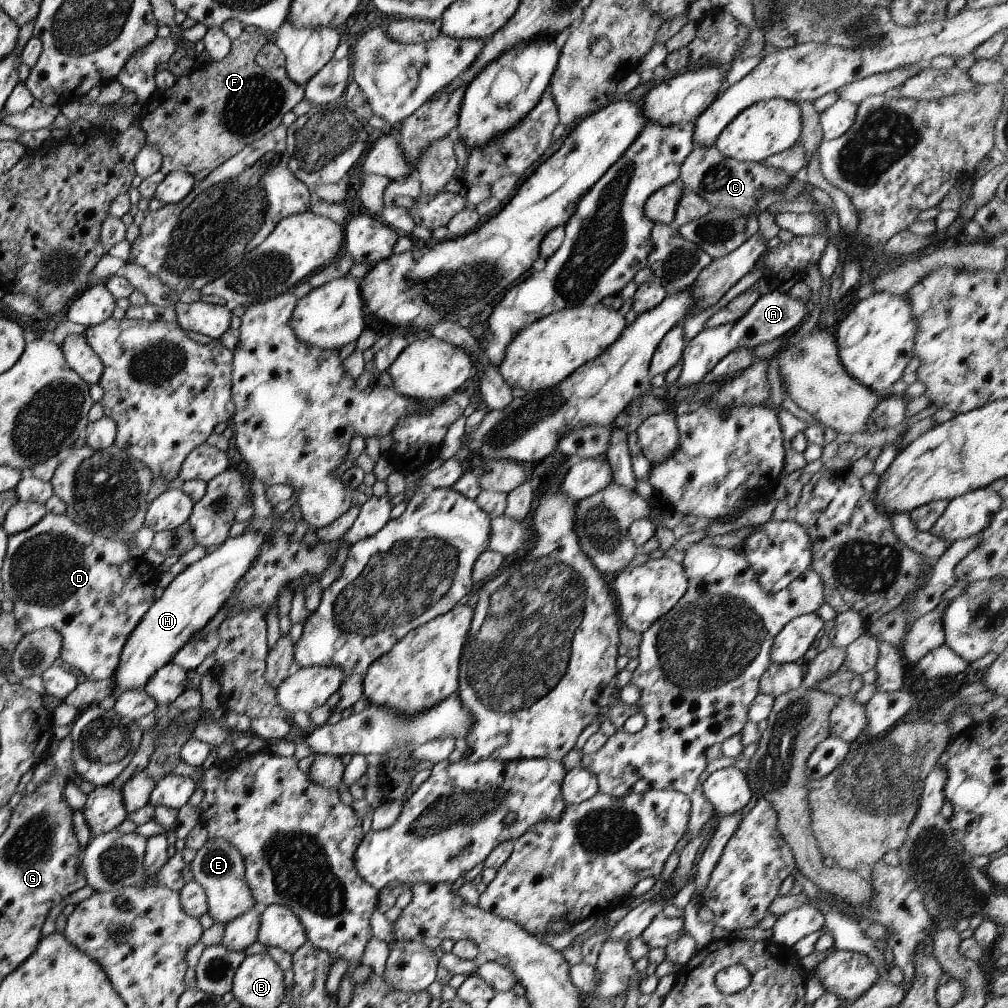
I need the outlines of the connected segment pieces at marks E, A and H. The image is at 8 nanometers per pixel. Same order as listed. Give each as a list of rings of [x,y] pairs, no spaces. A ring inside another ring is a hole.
[[[207,837],[201,848],[196,850],[189,863],[192,880],[198,882],[206,896],[207,914],[215,924],[229,924],[233,918],[245,914],[256,905],[253,896],[244,880],[243,858],[234,846],[223,838]]]
[[[777,288],[766,294],[761,294],[753,302],[753,306],[735,322],[703,328],[684,345],[681,355],[681,370],[677,382],[681,382],[681,386],[687,388],[687,386],[699,382],[729,352],[733,352],[737,348],[753,349],[758,344],[783,337],[799,322],[807,319],[809,314],[812,314],[811,309],[807,306],[807,300],[797,300],[788,293],[780,293]]]
[[[245,532],[235,538],[226,538],[219,545],[210,549],[203,558],[187,565],[186,570],[177,574],[171,582],[163,589],[163,594],[153,601],[153,604],[147,608],[137,626],[129,633],[125,644],[119,655],[119,664],[113,673],[113,690],[111,696],[116,699],[119,694],[127,690],[143,690],[147,680],[155,674],[162,666],[169,663],[171,658],[179,652],[179,649],[188,642],[195,633],[201,630],[215,613],[221,609],[221,606],[227,602],[230,593],[235,590],[239,578],[249,570],[249,566],[257,558],[261,546],[265,542],[265,536],[261,532]]]

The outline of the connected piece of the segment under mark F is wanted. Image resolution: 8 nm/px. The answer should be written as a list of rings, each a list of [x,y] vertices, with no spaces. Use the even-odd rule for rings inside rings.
[[[243,30],[240,35],[237,36],[237,38],[230,40],[230,49],[225,58],[222,58],[219,61],[210,61],[202,66],[195,66],[187,74],[176,79],[176,81],[169,88],[167,88],[167,90],[151,93],[149,100],[141,105],[142,110],[137,116],[137,126],[139,126],[143,131],[145,144],[147,146],[155,146],[155,150],[157,150],[159,154],[162,154],[162,162],[159,165],[159,174],[153,173],[153,176],[148,176],[139,183],[140,198],[151,199],[153,192],[155,192],[155,188],[157,188],[157,184],[159,184],[159,182],[165,178],[165,175],[169,174],[171,171],[183,171],[187,174],[193,175],[198,170],[211,171],[214,168],[217,168],[217,166],[235,156],[235,154],[237,154],[240,150],[243,150],[248,144],[259,140],[259,138],[265,136],[267,132],[271,132],[271,130],[277,128],[279,123],[281,123],[281,117],[283,114],[285,114],[285,112],[291,111],[291,108],[293,108],[293,106],[295,106],[295,104],[302,99],[303,87],[293,84],[293,82],[289,80],[287,74],[285,74],[284,68],[267,69],[260,67],[255,62],[255,55],[270,38],[271,37],[268,37],[262,31],[257,30],[253,33],[249,33]]]

